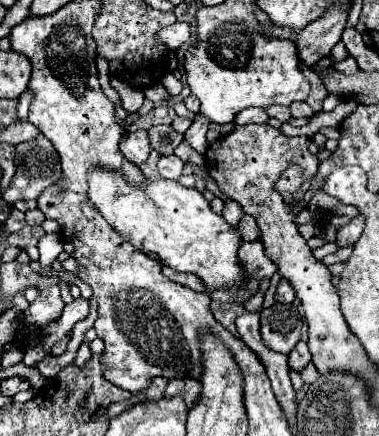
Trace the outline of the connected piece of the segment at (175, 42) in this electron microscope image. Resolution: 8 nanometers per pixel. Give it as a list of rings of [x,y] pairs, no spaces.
[[[175,22],[171,26],[165,26],[163,30],[157,32],[157,40],[167,46],[169,50],[177,50],[179,46],[187,44],[189,42],[189,36],[191,32],[187,30],[187,24],[181,24],[181,22]]]

